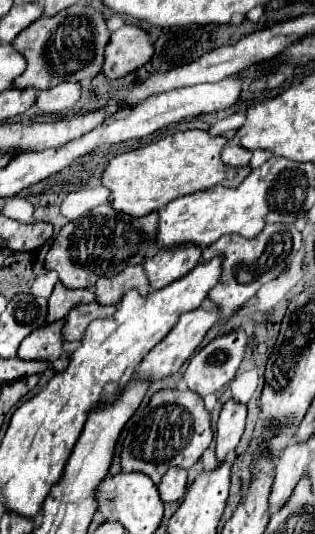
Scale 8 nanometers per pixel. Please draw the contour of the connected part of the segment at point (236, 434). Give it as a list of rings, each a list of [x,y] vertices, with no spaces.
[[[229,399],[223,405],[223,411],[217,421],[217,439],[215,439],[217,441],[217,447],[215,447],[217,465],[237,447],[243,435],[243,429],[245,429],[245,417],[247,417],[245,405],[235,403],[233,399]]]

